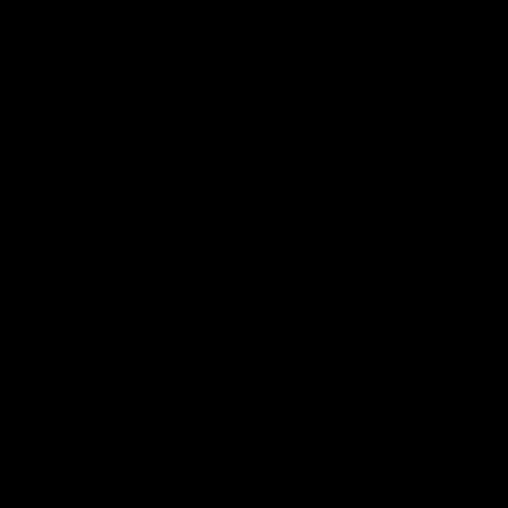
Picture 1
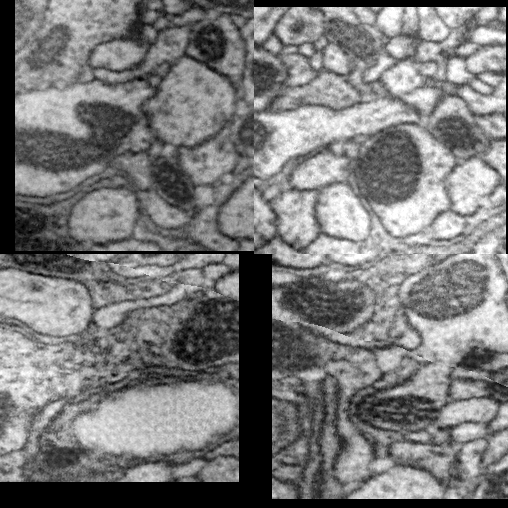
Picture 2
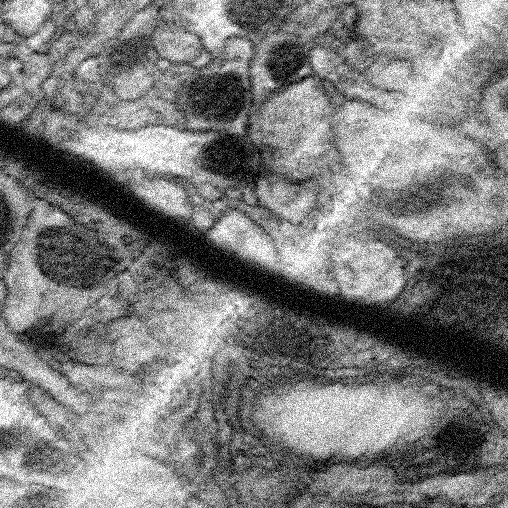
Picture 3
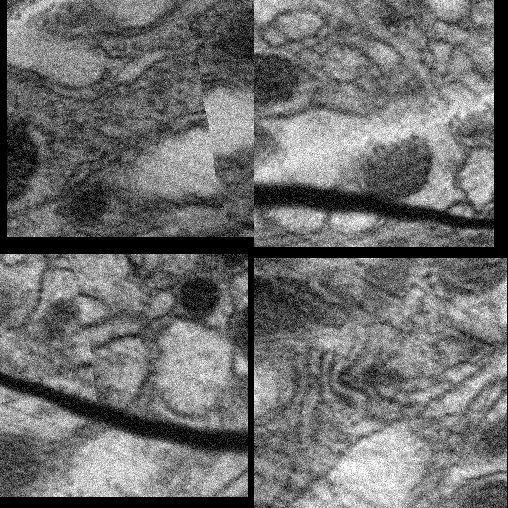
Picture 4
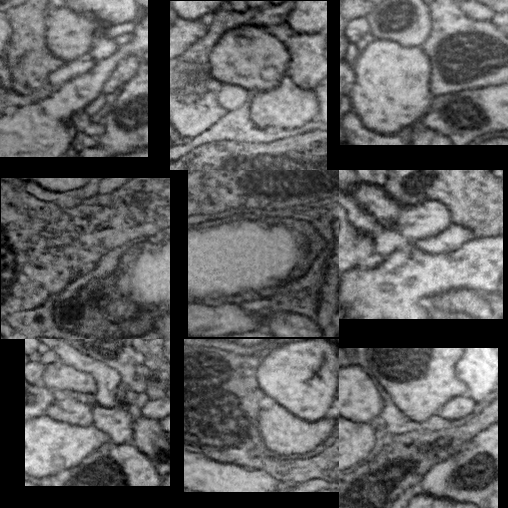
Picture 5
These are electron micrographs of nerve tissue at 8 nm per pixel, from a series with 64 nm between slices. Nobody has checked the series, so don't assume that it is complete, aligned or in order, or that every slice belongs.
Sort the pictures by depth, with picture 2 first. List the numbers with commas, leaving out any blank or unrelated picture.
2, 3, 4, 5

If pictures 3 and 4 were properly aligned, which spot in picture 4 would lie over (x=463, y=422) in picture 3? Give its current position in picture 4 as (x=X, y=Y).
(x=79, y=192)

